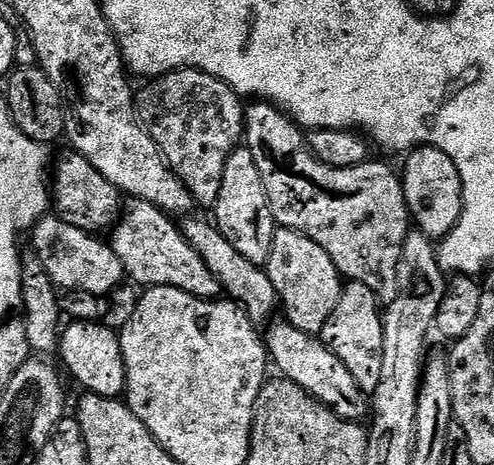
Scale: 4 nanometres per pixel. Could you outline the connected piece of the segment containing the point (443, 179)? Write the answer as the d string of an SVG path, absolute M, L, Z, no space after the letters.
M433 145L416 147L406 154L407 162L401 168L401 180L407 210L411 212L411 221L414 228L420 229L426 237L442 239L447 232L457 223L457 219L463 210L463 188L461 187L461 175L445 155L445 151L436 149Z

